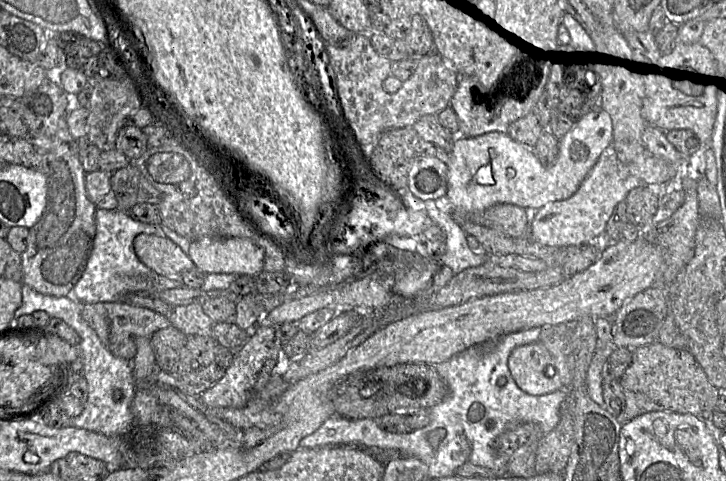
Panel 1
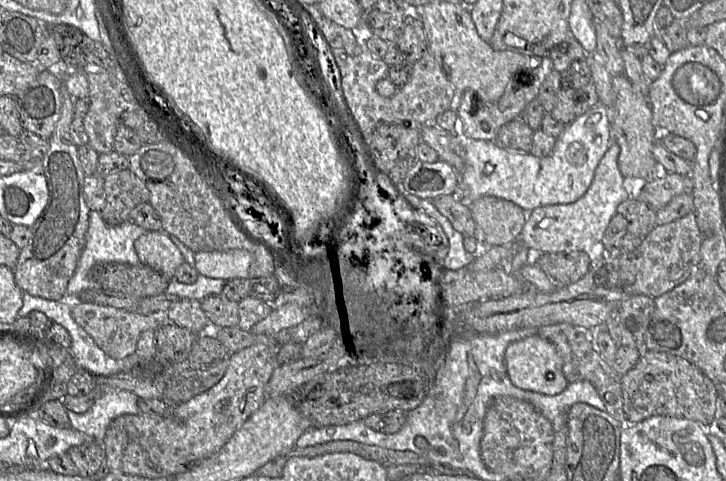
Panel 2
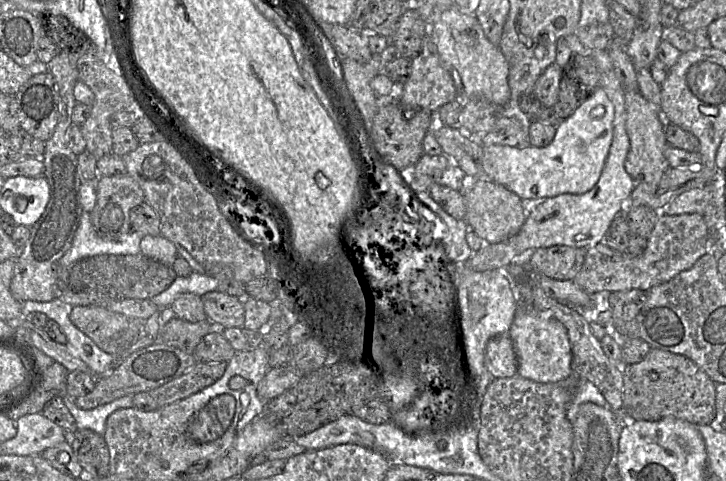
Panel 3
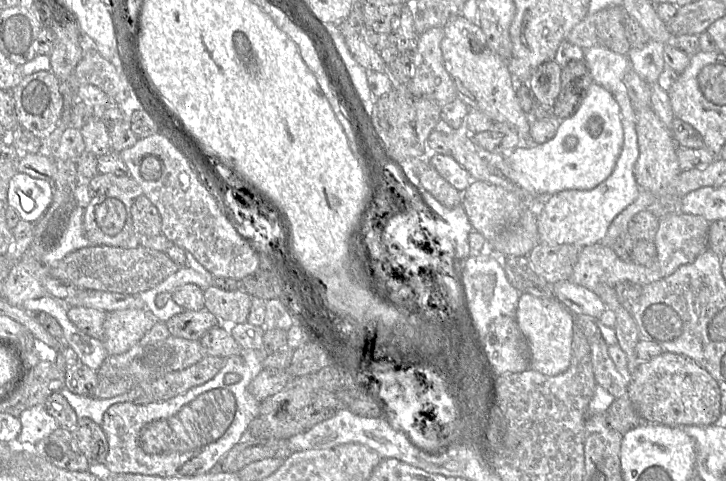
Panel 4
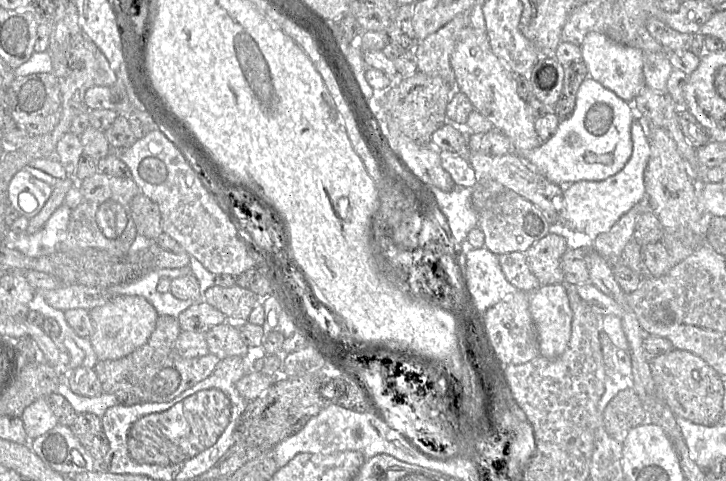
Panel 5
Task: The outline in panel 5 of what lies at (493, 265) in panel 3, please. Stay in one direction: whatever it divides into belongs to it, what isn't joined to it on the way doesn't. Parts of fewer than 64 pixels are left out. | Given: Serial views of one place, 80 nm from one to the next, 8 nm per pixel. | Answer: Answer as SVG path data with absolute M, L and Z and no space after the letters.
M637 115L631 125L632 154L621 171L602 181L578 181L563 187L558 215L562 224L561 234L579 236L579 240L594 240L599 234L609 231L626 212L646 197L644 172L650 157L646 127L645 118Z

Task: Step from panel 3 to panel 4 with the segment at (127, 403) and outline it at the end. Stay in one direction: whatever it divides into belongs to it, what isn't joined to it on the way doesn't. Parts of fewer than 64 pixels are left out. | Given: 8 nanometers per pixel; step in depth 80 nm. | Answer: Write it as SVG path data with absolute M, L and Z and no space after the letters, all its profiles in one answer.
M65 386L59 392L75 411L78 419L89 418L96 424L102 424L106 410L112 405L127 402L127 393L108 399L98 399L92 396L80 396L70 392Z

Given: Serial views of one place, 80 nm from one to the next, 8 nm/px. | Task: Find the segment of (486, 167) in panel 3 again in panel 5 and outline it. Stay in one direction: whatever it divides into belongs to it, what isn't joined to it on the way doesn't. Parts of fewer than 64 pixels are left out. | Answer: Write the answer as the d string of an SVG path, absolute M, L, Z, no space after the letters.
M587 77L577 91L572 116L560 121L556 133L549 140L528 153L518 155L547 180L561 187L578 181L602 181L621 171L629 161L633 150L631 125L636 116L632 104L625 102L591 77Z

